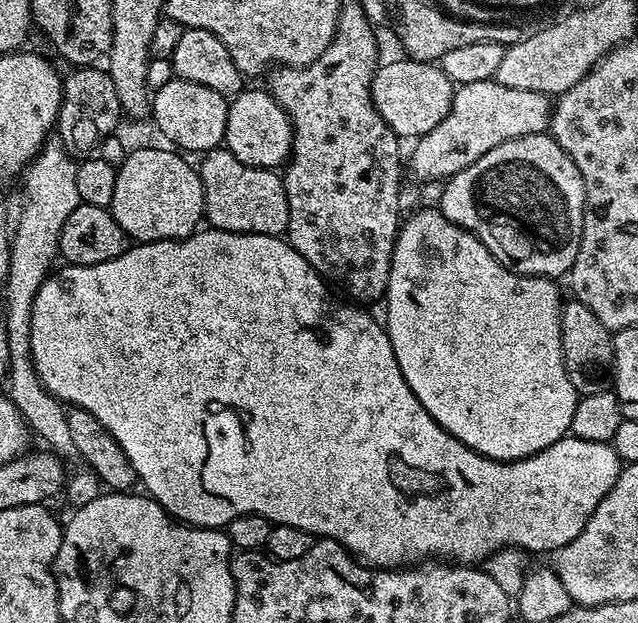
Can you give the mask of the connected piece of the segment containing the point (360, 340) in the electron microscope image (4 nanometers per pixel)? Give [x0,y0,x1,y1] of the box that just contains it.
[30,228,622,570]

